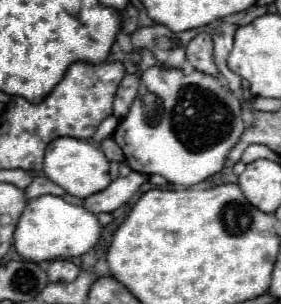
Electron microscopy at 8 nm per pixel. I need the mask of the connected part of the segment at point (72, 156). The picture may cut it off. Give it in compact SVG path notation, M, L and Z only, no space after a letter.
M69 136L55 138L47 146L45 160L43 160L43 172L49 180L59 184L67 194L79 196L79 198L87 198L95 192L101 192L111 182L111 178L109 178L109 160L101 152L101 148L91 144L91 142L85 142L85 140L79 140L79 138L69 138Z

